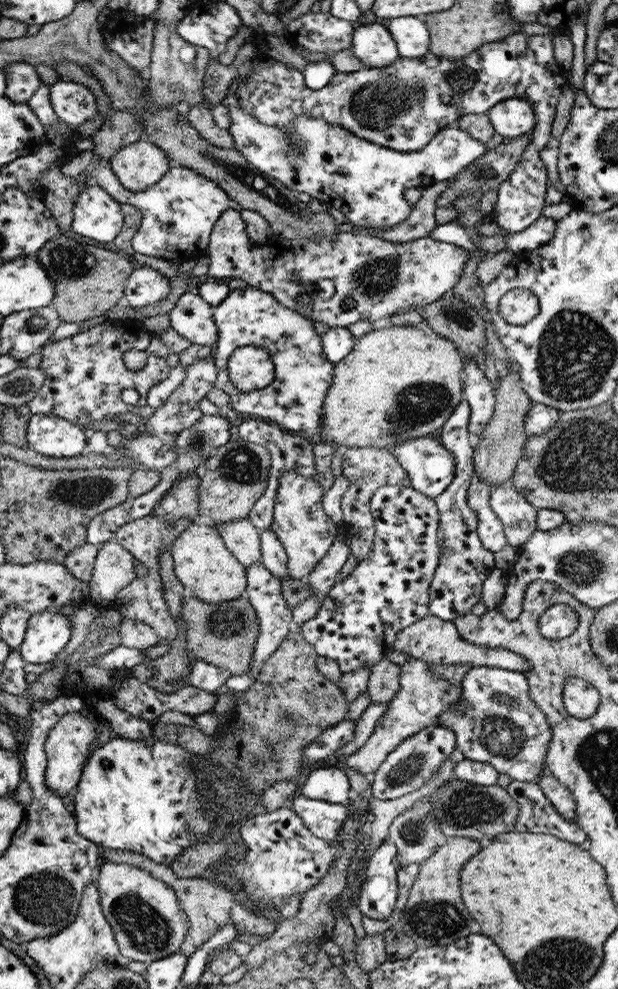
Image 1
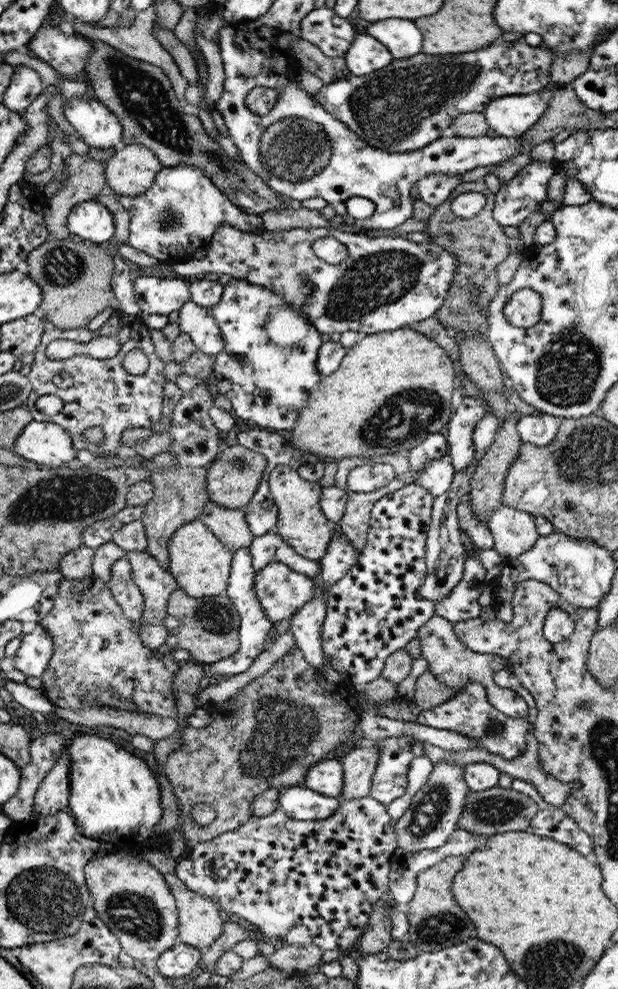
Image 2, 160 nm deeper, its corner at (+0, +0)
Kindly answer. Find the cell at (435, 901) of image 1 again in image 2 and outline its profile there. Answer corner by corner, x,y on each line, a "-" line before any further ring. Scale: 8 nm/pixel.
449,856
437,862
434,866
417,874
417,887
409,902
407,920
409,933
406,939
414,944
414,947
422,953
442,951
461,943
468,938
476,938
476,928
468,920
468,916
456,906
450,886
454,876
462,870
464,856

